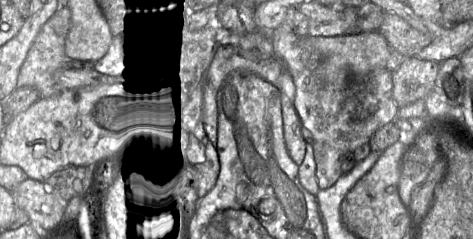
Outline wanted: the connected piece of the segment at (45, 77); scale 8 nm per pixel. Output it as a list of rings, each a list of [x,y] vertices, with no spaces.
[[[48,20],[39,31],[35,38],[27,57],[21,66],[17,88],[32,87],[39,92],[40,98],[48,98],[56,95],[61,91],[60,86],[54,79],[54,74],[59,69],[69,64],[69,59],[66,55],[66,35],[58,34],[54,28],[51,27]]]

